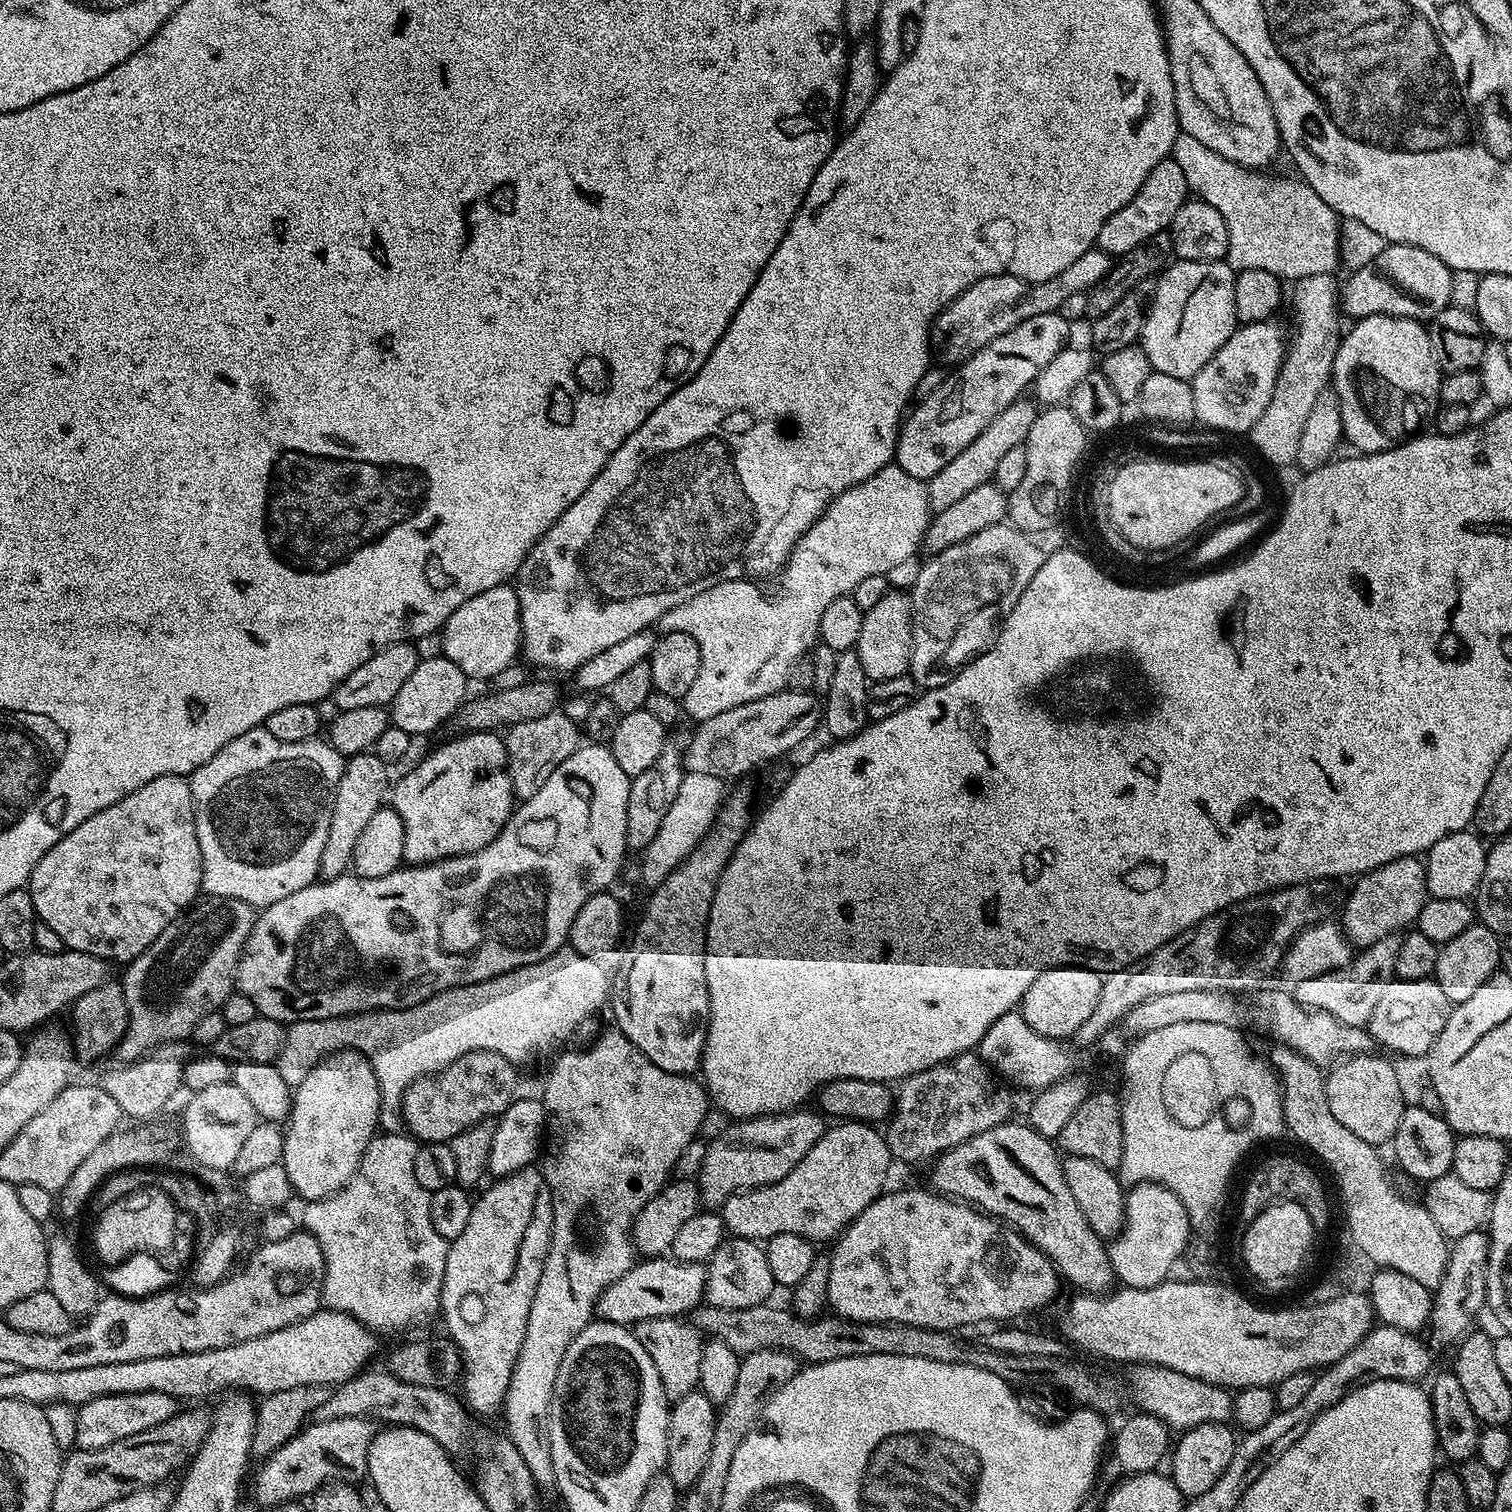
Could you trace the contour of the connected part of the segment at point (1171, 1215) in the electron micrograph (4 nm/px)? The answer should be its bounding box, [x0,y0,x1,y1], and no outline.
[1108,1183,1192,1289]

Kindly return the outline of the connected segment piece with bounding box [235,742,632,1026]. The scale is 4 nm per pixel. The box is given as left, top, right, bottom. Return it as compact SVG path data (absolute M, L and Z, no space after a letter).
M581 743L580 747L546 778L542 790L528 800L523 801L513 811L506 826L490 842L477 852L465 856L451 856L449 860L439 860L433 864L402 866L396 872L386 874L382 878L362 878L355 874L345 874L333 880L321 879L313 882L302 890L290 894L290 898L282 898L282 902L274 902L257 915L252 933L240 955L236 967L235 987L250 1002L254 1002L257 1013L271 1020L279 1020L287 1026L297 1020L321 1020L322 1018L338 1018L354 1016L357 1012L385 1012L391 1008L413 1008L426 1002L431 996L440 992L448 992L451 988L470 986L478 982L486 982L495 976L505 976L507 972L518 970L522 966L530 966L534 962L542 962L550 954L568 944L570 926L574 926L574 917L594 894L611 889L620 867L624 864L624 855L630 852L626 838L626 806L630 802L630 786L632 781L614 762L611 747L606 744Z

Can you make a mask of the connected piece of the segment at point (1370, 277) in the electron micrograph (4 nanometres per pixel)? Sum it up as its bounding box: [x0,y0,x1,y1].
[1342,243,1452,322]

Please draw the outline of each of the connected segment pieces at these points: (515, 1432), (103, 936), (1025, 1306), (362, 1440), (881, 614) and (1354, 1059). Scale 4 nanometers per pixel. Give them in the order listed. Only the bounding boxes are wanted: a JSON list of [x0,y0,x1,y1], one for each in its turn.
[[502,1030,710,1493],[26,776,203,966],[827,1188,1062,1332],[252,1418,378,1510],[855,590,912,681],[1324,1054,1406,1146]]

